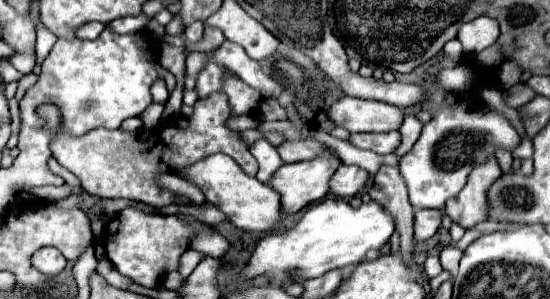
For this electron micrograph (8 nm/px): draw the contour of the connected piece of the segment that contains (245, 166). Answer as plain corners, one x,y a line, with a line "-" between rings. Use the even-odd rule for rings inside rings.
216,91
204,99
198,99
194,105
194,113
190,117
172,117
162,121
148,131
130,133
124,129
94,129
84,137
72,137
62,129
60,111
54,105
40,107
40,115
44,115
48,129
54,133
52,153
54,159
72,171
80,181
86,193
98,197
126,197
136,199
152,207
168,207
168,205
192,205
186,195
172,193
158,185
160,173
180,173
184,167
190,167
194,161
206,159
208,155
226,153
234,157
234,161
242,167
242,171
250,177
258,173
258,161
250,153
250,145
240,137
238,131
226,127
232,109
228,105
228,97
222,91

